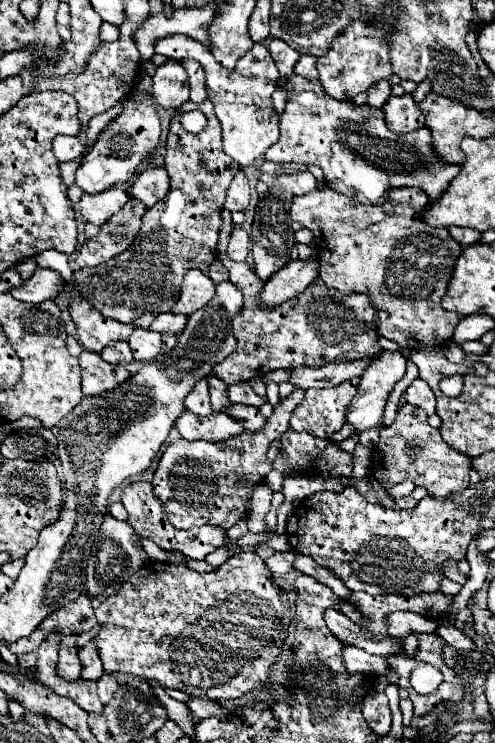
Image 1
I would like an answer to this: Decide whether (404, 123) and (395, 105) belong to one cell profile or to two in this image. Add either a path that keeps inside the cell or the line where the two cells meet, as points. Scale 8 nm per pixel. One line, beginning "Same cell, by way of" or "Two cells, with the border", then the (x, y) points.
Same cell, by way of (396, 115)

